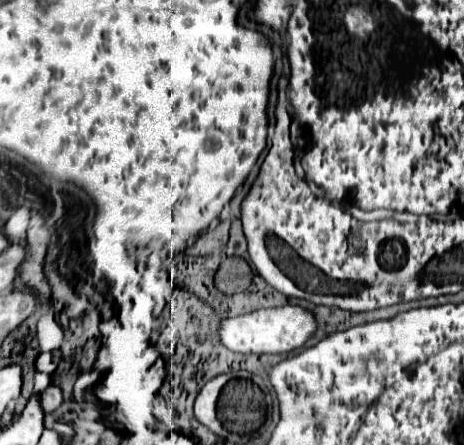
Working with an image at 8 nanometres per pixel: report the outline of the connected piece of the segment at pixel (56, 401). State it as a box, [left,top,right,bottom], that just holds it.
[41,385,63,413]

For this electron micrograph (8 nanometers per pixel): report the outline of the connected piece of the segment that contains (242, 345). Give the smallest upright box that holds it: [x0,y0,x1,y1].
[217,305,317,355]

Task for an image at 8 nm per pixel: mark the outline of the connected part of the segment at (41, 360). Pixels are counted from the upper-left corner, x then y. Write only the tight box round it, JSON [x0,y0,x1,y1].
[35,351,61,375]

